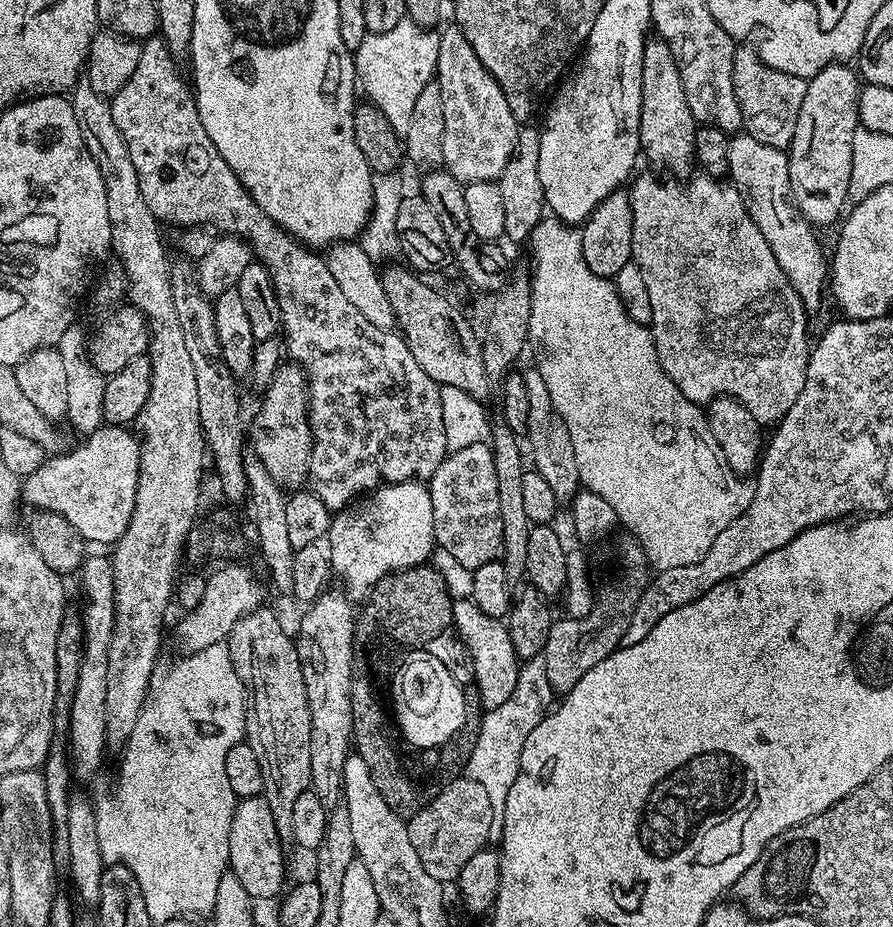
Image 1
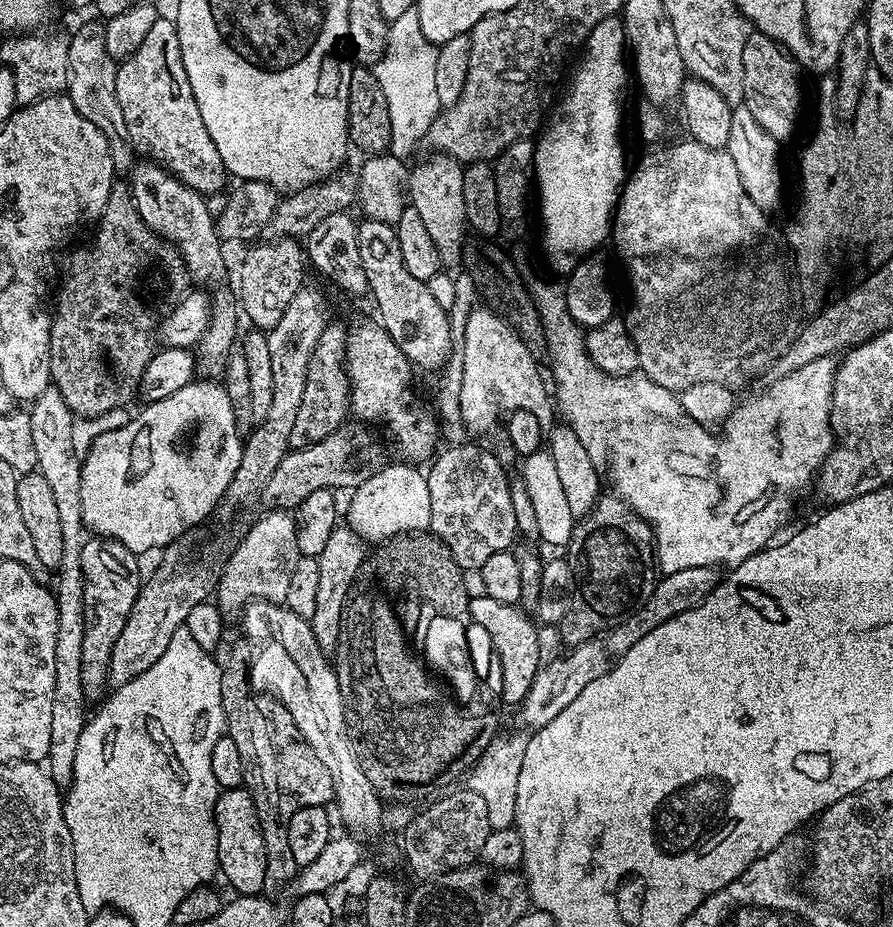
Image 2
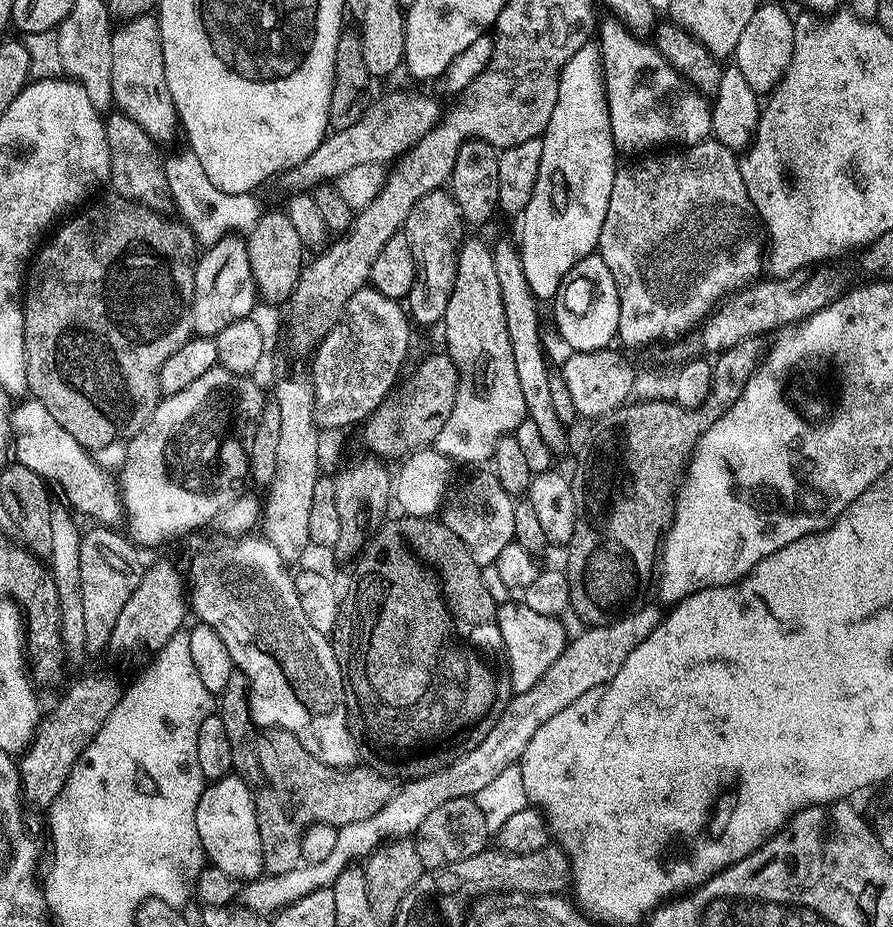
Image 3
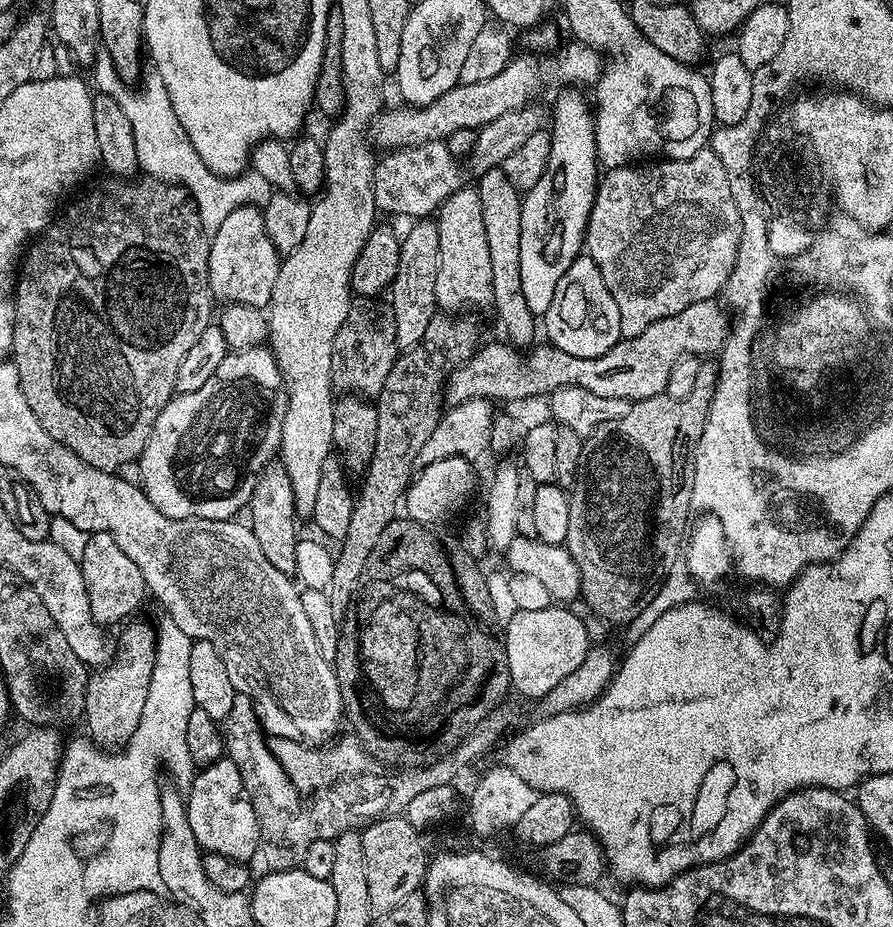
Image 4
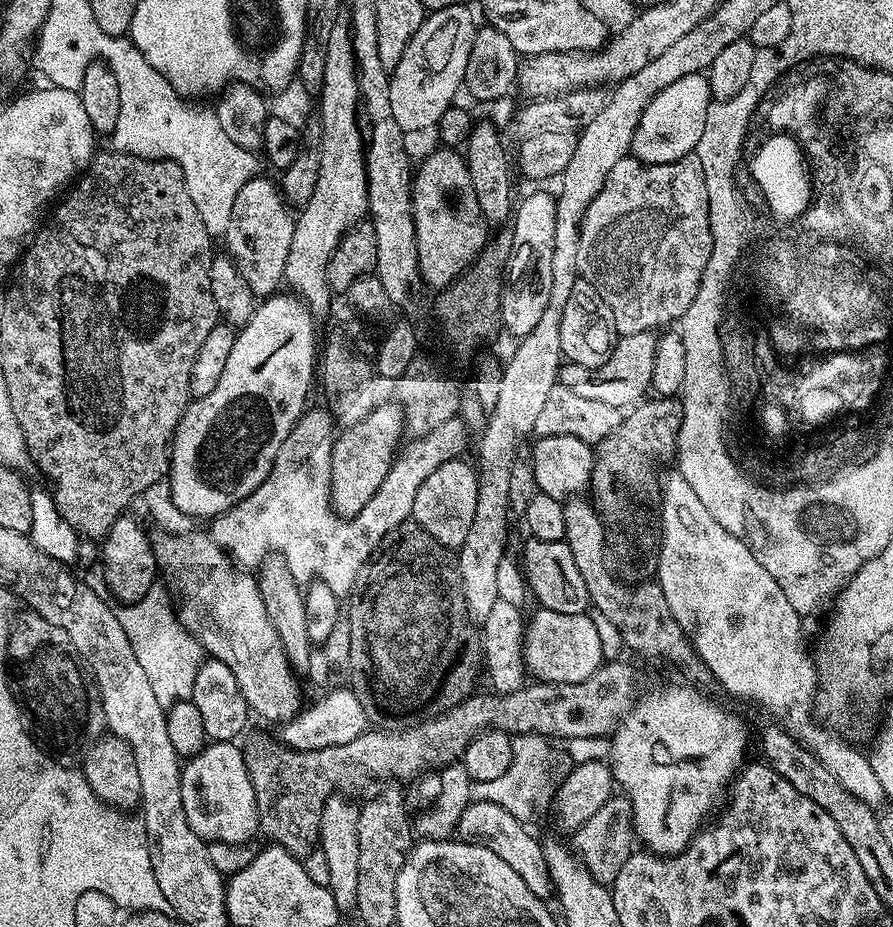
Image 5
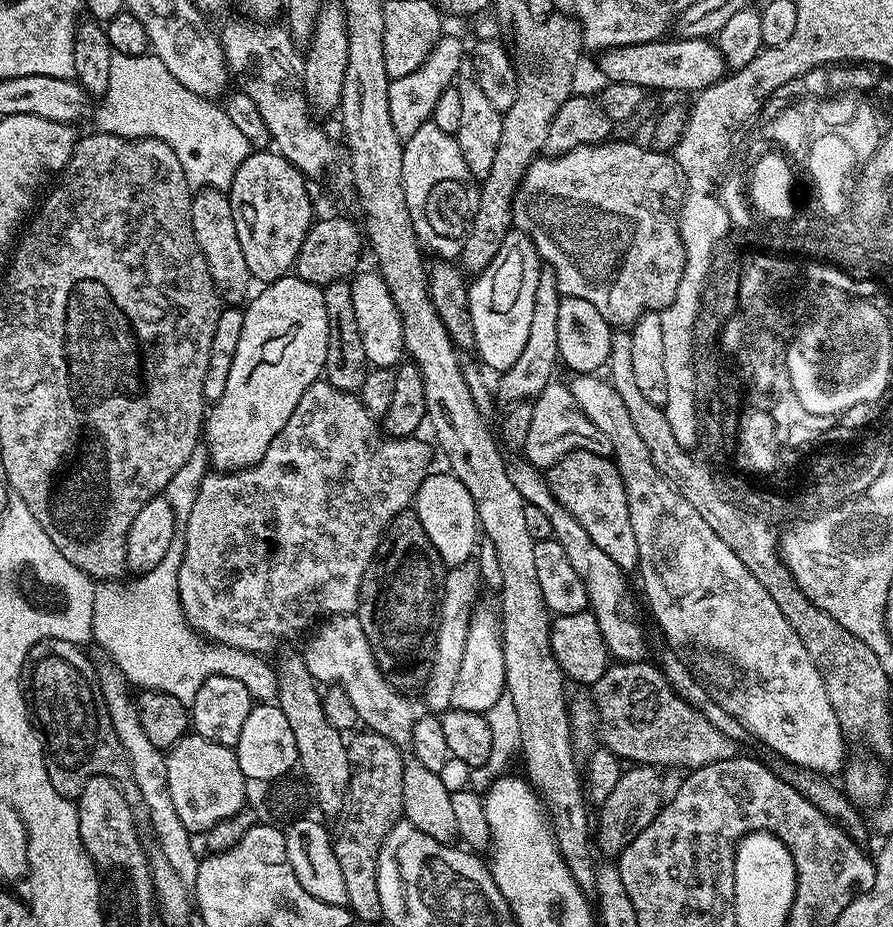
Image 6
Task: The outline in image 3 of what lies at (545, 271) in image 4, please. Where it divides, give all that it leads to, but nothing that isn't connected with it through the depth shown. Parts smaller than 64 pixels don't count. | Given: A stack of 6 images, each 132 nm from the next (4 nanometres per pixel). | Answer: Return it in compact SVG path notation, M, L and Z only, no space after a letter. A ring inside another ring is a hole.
M589 42L582 46L582 50L578 50L578 54L574 54L574 58L570 58L566 62L566 66L560 72L558 102L554 102L554 114L550 114L550 122L546 126L542 137L542 166L538 166L538 182L534 182L534 194L530 194L530 202L522 213L524 225L520 228L518 251L520 253L520 261L522 262L522 270L526 270L526 282L530 282L530 290L536 295L537 301L551 301L556 293L559 292L566 274L570 274L570 270L574 270L576 263L597 251L600 235L602 234L602 222L606 222L606 210L610 206L610 190L614 190L614 178L618 171L616 159L618 159L618 153L614 146L614 138L610 128L608 94L604 89L604 57L600 51L599 43Z

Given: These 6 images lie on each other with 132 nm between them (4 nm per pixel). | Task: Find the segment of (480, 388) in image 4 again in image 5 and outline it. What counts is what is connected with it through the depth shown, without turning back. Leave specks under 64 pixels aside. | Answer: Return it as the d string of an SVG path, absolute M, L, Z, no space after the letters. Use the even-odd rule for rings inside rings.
M655 331L620 336L612 345L610 358L606 358L602 366L591 368L571 362L565 363L559 372L558 382L581 398L591 398L593 402L606 402L606 406L614 406L621 410L627 409L643 401L652 387L657 339Z

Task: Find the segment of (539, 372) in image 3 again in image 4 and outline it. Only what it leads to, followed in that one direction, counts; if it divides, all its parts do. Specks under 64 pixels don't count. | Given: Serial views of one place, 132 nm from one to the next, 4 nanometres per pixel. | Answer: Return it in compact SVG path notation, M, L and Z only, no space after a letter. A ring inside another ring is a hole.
M503 167L479 173L480 184L475 185L482 206L482 223L486 229L486 246L490 246L490 278L492 303L502 327L508 331L507 339L517 346L528 346L537 339L538 318L526 306L522 294L522 193L506 178Z

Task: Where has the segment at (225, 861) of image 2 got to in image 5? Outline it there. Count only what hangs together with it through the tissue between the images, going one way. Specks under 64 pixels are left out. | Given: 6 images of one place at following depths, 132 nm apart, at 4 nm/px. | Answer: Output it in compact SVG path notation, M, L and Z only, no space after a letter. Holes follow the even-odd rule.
M235 743L205 744L203 750L191 757L183 765L180 781L182 782L182 810L186 810L186 822L190 822L190 830L198 834L198 838L208 844L214 842L242 842L249 843L252 835L257 835L260 826L260 815L256 809L256 795L254 786L250 782L248 767L244 761L243 751L235 748Z

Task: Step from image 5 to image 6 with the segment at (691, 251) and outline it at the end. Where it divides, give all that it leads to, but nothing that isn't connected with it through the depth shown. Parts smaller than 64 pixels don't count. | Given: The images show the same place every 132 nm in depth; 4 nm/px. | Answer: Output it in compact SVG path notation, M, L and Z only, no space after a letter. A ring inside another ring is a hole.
M605 142L602 144L587 144L581 148L575 148L569 152L562 153L561 156L545 155L543 158L537 158L532 165L526 170L526 174L522 178L522 182L518 186L515 198L512 199L512 222L515 231L524 232L530 238L530 242L534 242L534 246L538 250L541 261L547 267L552 269L553 274L556 275L558 282L558 290L561 297L573 296L574 298L586 298L586 302L594 302L594 306L598 310L598 314L602 314L602 318L606 318L606 322L613 326L631 326L644 315L645 312L660 312L674 301L674 296L677 293L678 282L682 279L683 266L684 266L684 248L682 238L679 234L679 222L677 220L677 213L674 211L674 204L672 208L671 200L675 192L679 193L682 188L682 177L680 172L677 171L677 164L674 156L664 150L657 150L655 147L643 148L640 144L612 144L613 142Z

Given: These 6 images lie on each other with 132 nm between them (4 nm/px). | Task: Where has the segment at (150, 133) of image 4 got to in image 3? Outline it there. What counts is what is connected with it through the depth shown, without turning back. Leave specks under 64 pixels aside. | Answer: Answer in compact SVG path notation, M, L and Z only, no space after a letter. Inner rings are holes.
M184 150L181 156L168 156L164 161L164 173L168 182L173 203L179 219L188 225L196 238L197 245L216 244L219 240L233 234L247 234L254 230L260 221L262 207L255 200L255 195L226 194L226 190L218 190L210 178L206 178L206 170L202 170L202 162L190 150Z

